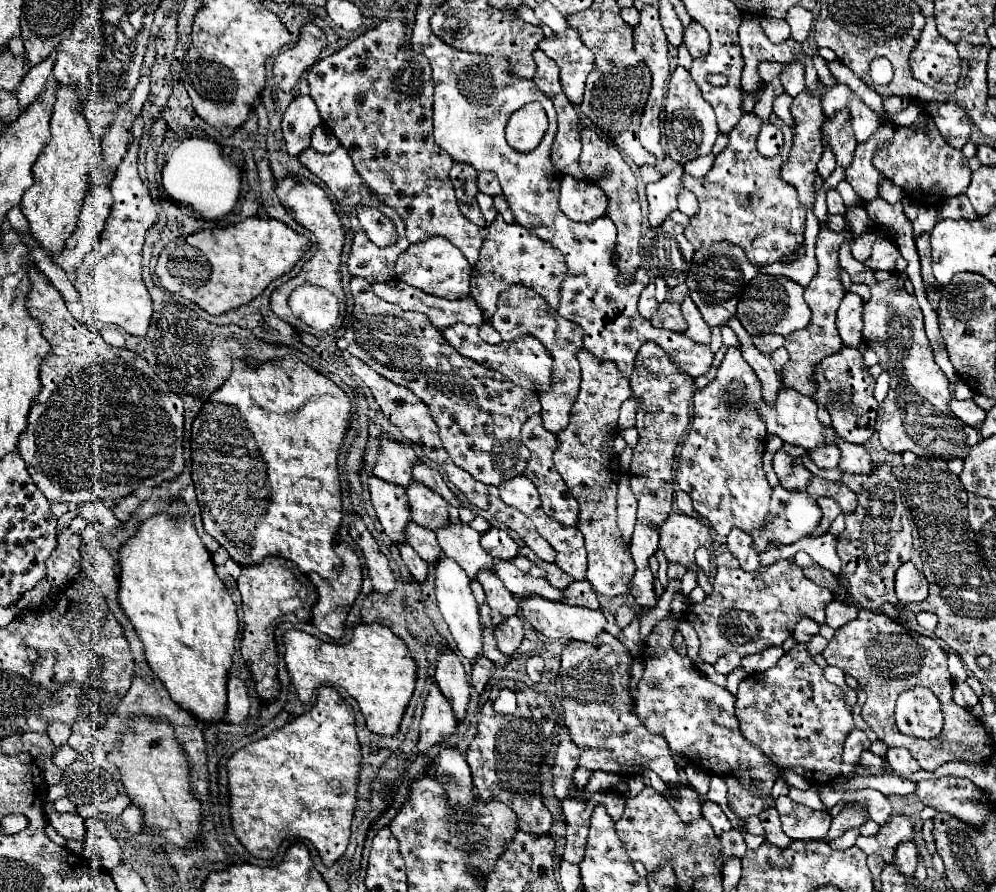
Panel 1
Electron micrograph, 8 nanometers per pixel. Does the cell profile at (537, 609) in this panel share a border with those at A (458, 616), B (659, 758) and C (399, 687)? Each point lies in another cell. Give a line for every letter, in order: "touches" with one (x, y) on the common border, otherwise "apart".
A: apart
B: touches (589, 643)
C: apart

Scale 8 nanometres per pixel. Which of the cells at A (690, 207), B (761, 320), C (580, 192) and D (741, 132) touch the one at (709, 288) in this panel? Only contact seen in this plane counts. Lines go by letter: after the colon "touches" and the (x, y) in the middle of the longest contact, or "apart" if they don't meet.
A: apart
B: touches (753, 279)
C: apart
D: touches (742, 249)

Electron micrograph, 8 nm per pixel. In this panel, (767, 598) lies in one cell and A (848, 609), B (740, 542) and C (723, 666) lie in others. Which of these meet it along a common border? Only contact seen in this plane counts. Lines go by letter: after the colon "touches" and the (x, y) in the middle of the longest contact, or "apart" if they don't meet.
A: touches (825, 611)
B: touches (739, 561)
C: touches (727, 653)

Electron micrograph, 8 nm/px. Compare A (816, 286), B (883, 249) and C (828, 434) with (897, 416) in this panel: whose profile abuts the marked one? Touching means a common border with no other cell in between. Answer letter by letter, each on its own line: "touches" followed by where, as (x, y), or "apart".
A: touches (839, 249)
B: touches (869, 267)
C: apart

